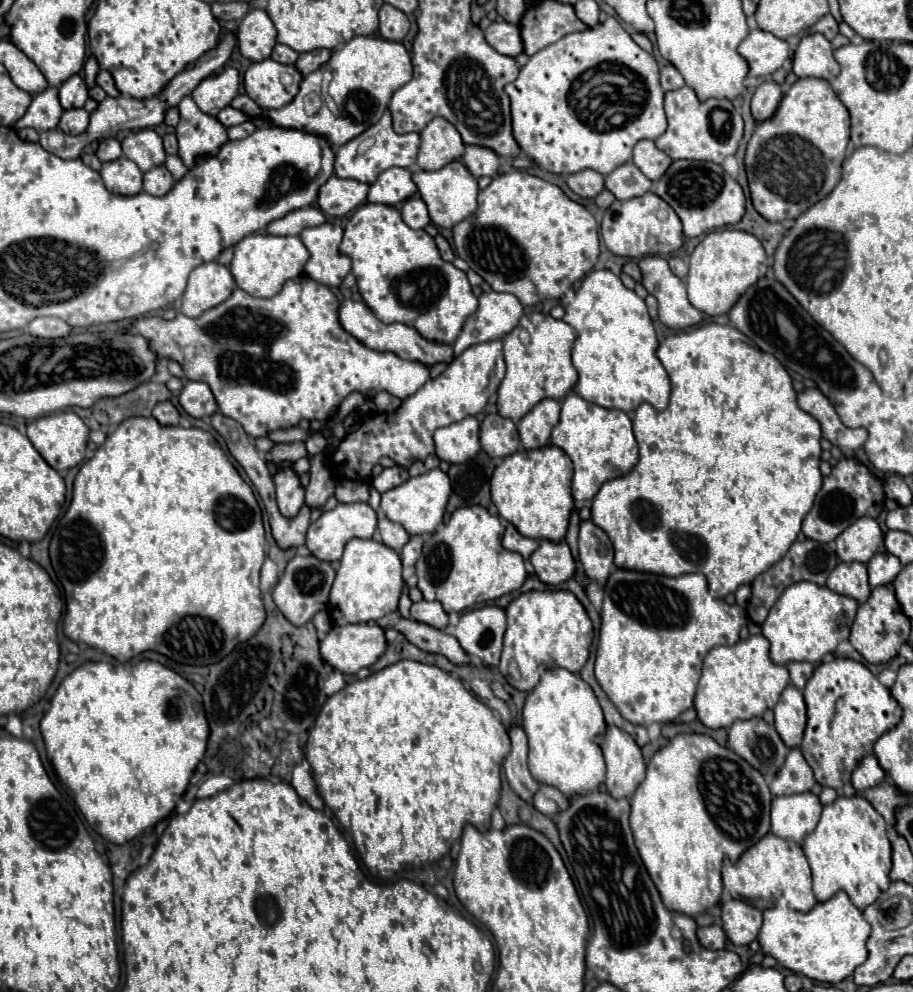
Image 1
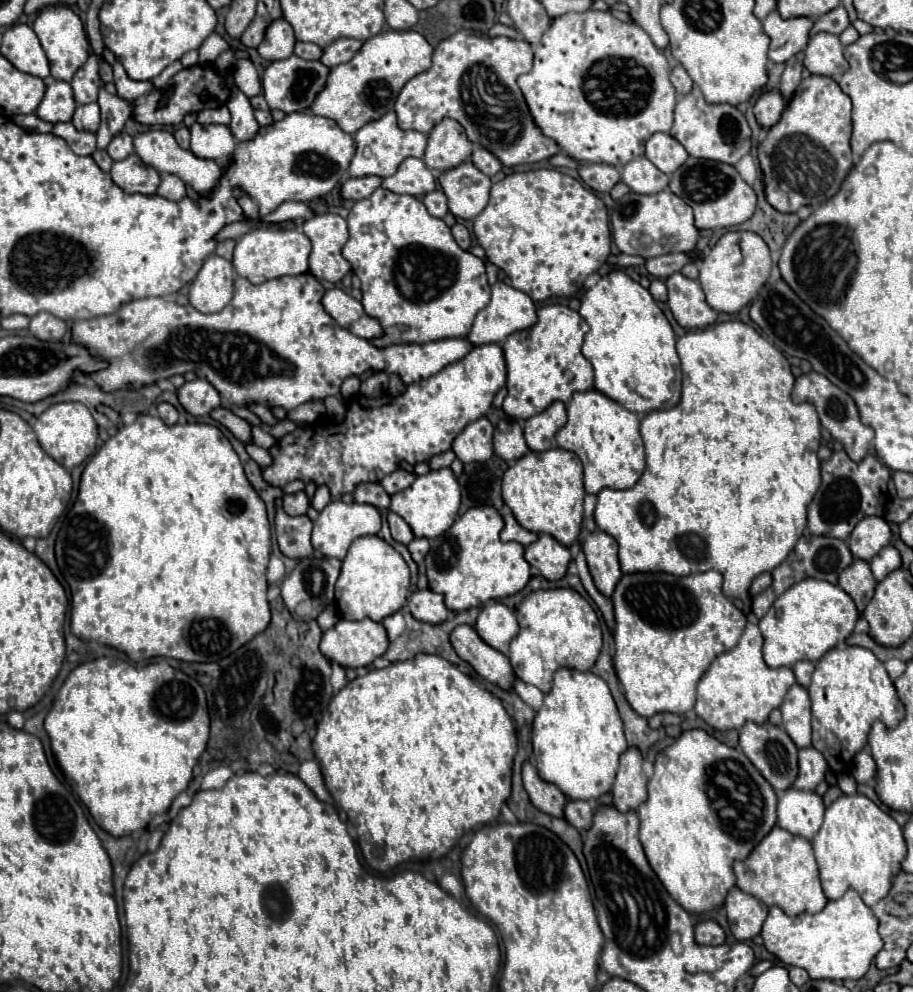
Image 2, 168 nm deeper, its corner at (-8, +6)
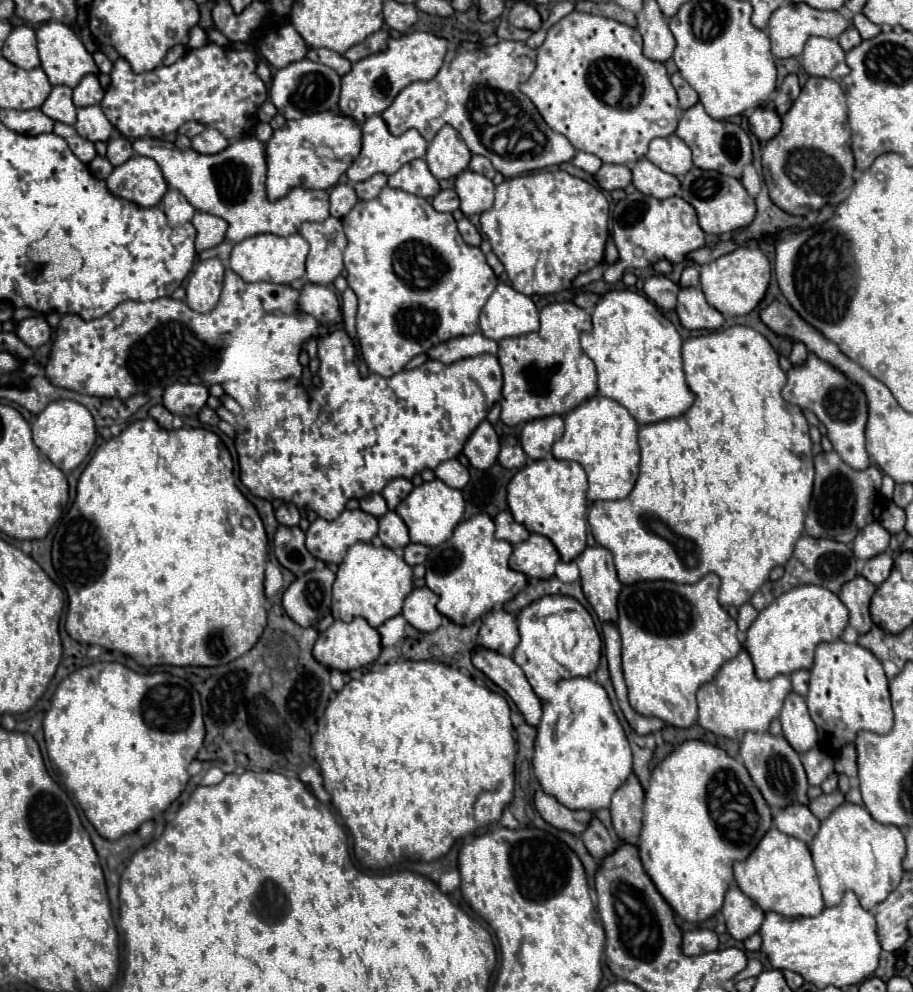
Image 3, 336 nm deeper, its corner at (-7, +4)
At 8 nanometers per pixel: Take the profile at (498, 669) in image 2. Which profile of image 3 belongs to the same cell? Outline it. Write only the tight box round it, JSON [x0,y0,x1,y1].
[471,646,541,726]

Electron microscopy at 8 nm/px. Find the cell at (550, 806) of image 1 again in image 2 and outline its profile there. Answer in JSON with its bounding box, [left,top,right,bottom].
[566,800,594,830]

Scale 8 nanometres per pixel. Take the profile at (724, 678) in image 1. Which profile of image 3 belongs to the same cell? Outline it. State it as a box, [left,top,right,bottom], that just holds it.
[697,648,791,742]

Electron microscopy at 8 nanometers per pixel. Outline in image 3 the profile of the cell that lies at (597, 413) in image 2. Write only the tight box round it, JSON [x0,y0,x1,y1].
[553,394,639,500]

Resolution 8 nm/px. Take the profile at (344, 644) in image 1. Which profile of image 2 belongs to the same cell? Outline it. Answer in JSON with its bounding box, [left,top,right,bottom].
[320,618,388,668]

